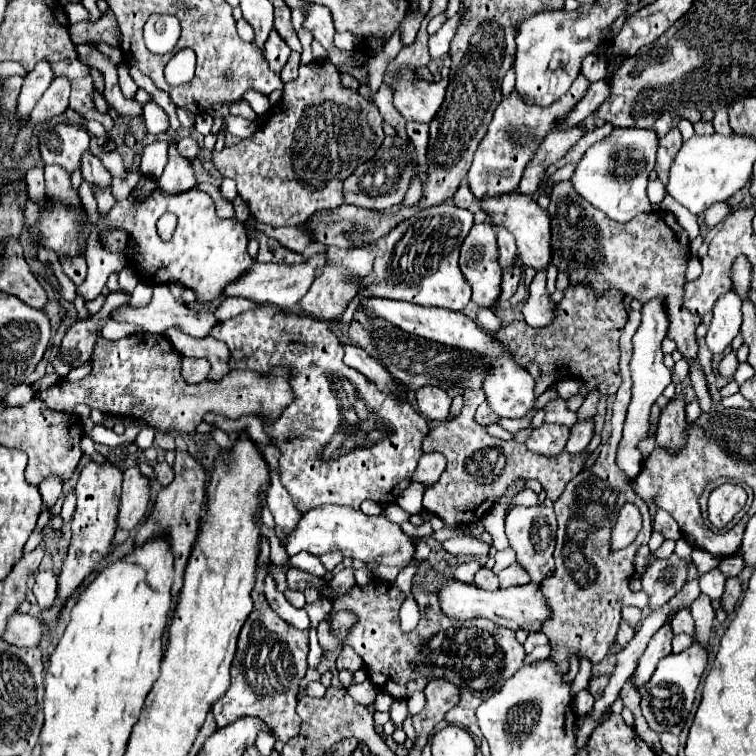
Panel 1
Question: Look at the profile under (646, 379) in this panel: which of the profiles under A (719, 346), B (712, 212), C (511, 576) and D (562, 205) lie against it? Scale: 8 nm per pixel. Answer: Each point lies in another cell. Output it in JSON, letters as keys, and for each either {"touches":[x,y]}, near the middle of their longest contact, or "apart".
{"A":"apart","B":"apart","C":"apart","D":{"touches":[664,307]}}

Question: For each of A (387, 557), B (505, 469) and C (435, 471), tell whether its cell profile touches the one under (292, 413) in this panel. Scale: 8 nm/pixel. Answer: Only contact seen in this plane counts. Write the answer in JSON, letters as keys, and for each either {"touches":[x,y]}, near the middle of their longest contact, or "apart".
{"A":{"touches":[332,504]},"B":{"touches":[422,442]},"C":{"touches":[415,467]}}

